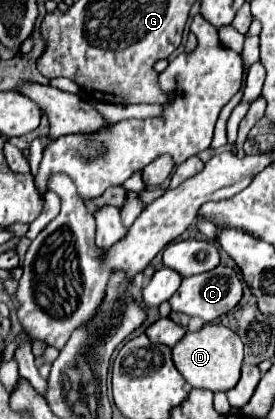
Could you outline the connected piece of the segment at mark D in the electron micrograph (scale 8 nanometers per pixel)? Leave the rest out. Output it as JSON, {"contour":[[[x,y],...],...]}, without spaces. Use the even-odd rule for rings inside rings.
{"contour":[[[206,323],[200,331],[186,333],[172,347],[172,361],[178,373],[190,387],[210,389],[210,391],[228,391],[240,379],[240,367],[244,359],[244,345],[240,337],[220,323]]]}

